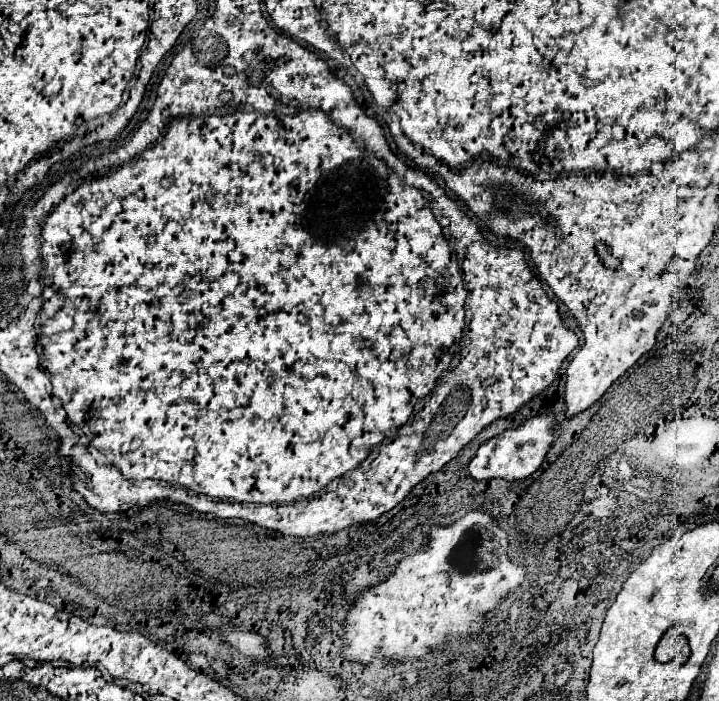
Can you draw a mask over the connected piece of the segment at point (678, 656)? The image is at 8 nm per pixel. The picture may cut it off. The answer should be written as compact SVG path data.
M664 635L656 647L656 659L660 663L674 661L674 663L682 665L688 657L690 657L690 645L688 645L688 639L684 635L678 635L678 637Z

